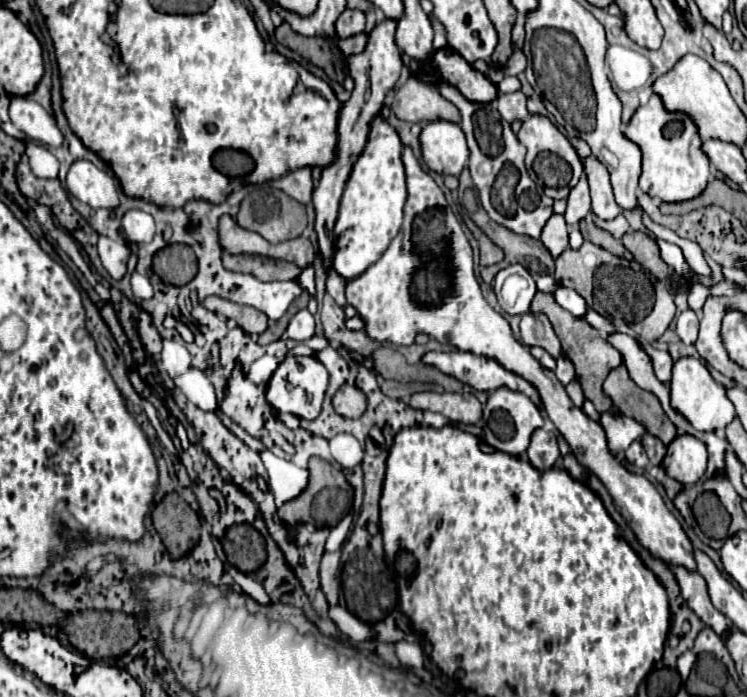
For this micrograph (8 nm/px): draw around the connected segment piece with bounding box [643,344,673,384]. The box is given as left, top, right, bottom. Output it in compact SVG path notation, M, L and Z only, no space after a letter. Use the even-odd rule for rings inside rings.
M643 344L643 348L651 348L651 360L655 360L655 376L663 380L663 384L669 384L671 380L671 368L673 368L673 358L665 350L657 350L651 344Z

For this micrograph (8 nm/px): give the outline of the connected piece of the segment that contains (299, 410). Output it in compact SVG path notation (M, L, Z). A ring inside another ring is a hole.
M289 356L285 358L279 368L273 372L267 384L267 400L279 412L289 412L299 418L313 420L321 412L321 402L325 398L325 390L329 384L329 372L315 356Z

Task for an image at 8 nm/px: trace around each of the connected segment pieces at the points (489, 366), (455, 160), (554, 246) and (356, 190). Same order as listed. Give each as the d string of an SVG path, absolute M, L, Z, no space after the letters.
M455 350L455 352L427 352L427 354L423 354L421 362L425 362L425 364L431 364L431 366L439 368L443 374L453 376L453 378L461 380L463 384L469 384L469 386L471 386L471 388L475 388L475 390L489 392L489 390L497 390L497 388L509 388L509 390L517 390L517 392L527 394L527 396L533 400L533 404L539 404L539 406L541 406L541 400L539 400L537 390L535 390L527 380L523 380L521 376L517 376L517 374L513 374L513 372L505 370L501 364L497 364L497 362L495 362L495 360L491 360L491 358L475 356L475 354L471 354L471 352Z
M435 120L421 132L423 160L429 170L439 174L459 176L469 160L469 148L459 124Z
M553 214L541 234L541 242L545 244L545 248L551 252L553 258L559 256L559 252L563 252L563 248L569 246L569 232L567 232L567 224L565 218L561 214Z
M377 114L371 122L367 144L347 180L339 206L339 218L333 228L337 246L333 256L333 270L337 274L347 280L357 278L385 252L385 248L401 228L405 200L407 190L401 164L401 142L389 122L385 122L383 116Z

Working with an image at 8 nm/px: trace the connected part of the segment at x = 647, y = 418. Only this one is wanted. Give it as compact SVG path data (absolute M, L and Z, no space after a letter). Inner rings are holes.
M623 364L611 370L611 376L607 378L607 384L605 384L605 394L611 398L613 406L621 414L631 416L633 420L643 424L645 430L651 436L657 436L665 446L669 446L675 440L677 430L667 418L667 414L663 412L659 400L655 400L651 392L643 392L627 376L627 370L623 368Z

